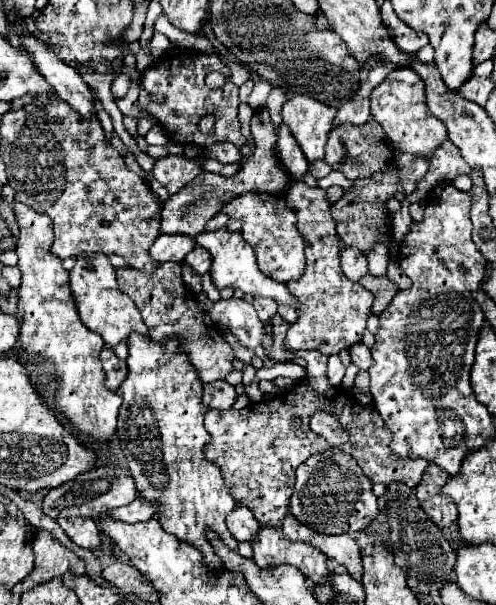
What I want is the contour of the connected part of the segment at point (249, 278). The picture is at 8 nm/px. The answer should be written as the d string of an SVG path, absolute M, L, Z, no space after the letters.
M219 228L219 230L203 230L195 236L195 242L199 246L203 246L211 256L213 256L213 266L211 266L211 278L213 284L223 290L227 286L231 286L233 290L241 290L243 294L251 294L251 296L267 296L273 298L275 302L281 304L291 304L293 306L293 296L289 296L289 290L285 288L285 284L277 284L273 278L265 276L259 268L257 268L257 260L255 260L255 250L249 242L243 240L241 232L229 232L227 228Z

